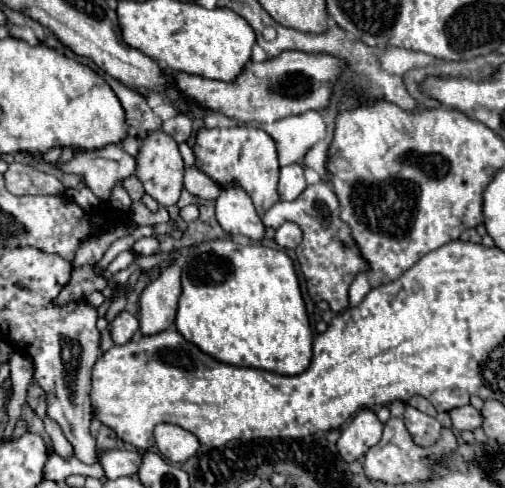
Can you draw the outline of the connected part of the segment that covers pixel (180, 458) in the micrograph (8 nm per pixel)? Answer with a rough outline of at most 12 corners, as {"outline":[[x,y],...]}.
{"outline":[[158,424],[154,438],[170,462],[186,462],[198,438],[176,424]]}

